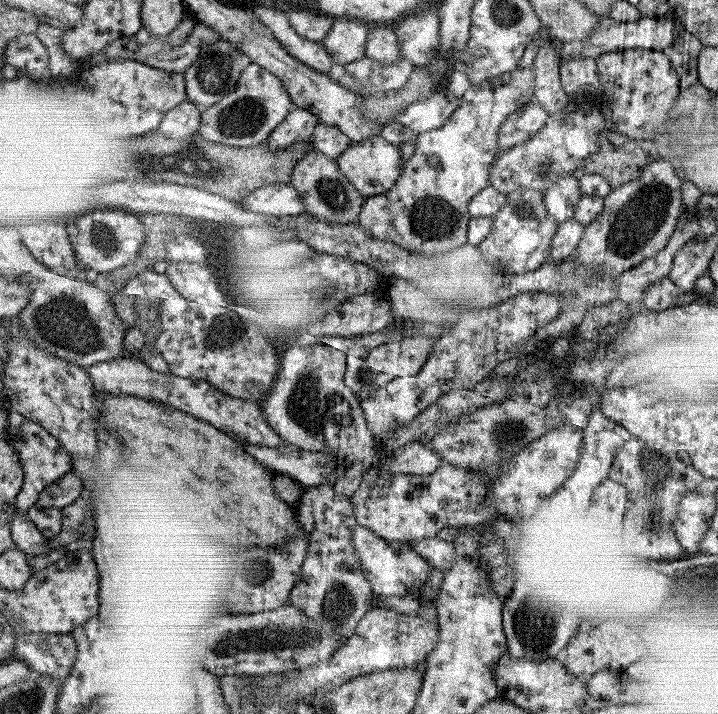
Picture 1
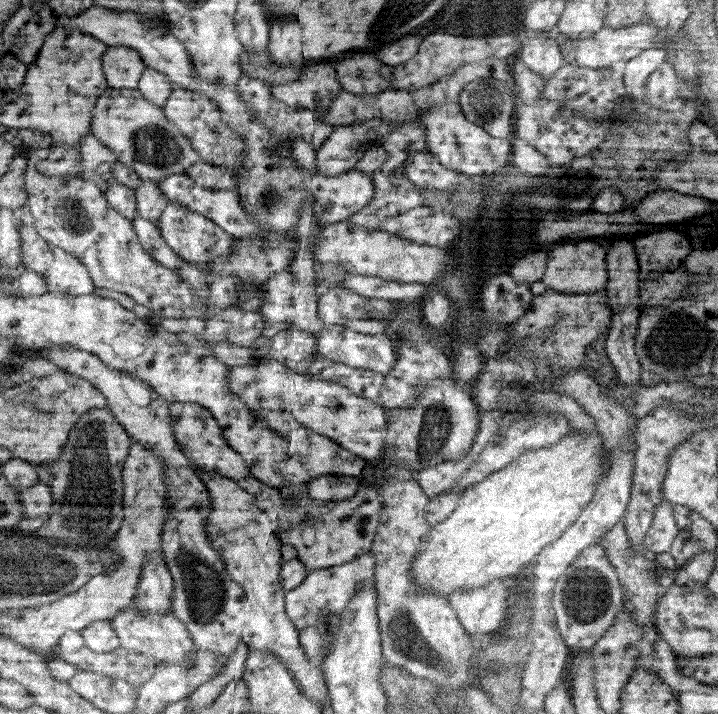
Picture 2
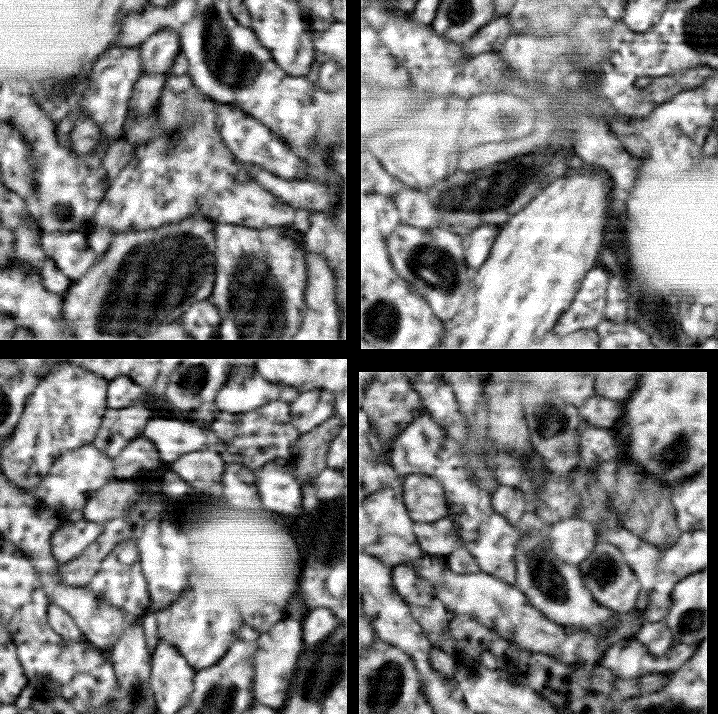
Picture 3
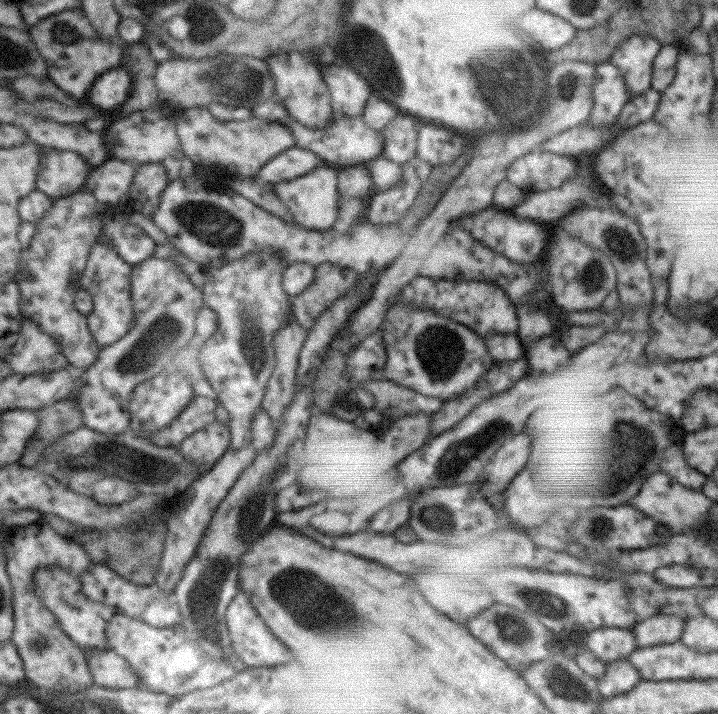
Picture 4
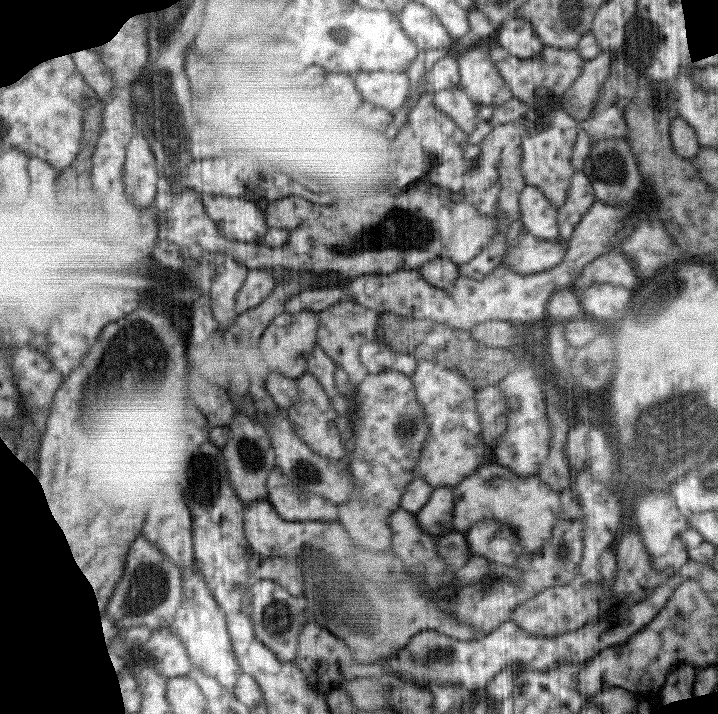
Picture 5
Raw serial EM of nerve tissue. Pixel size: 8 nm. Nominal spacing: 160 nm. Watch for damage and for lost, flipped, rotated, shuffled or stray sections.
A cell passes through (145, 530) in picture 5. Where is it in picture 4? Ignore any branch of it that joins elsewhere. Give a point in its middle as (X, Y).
(462, 599)

